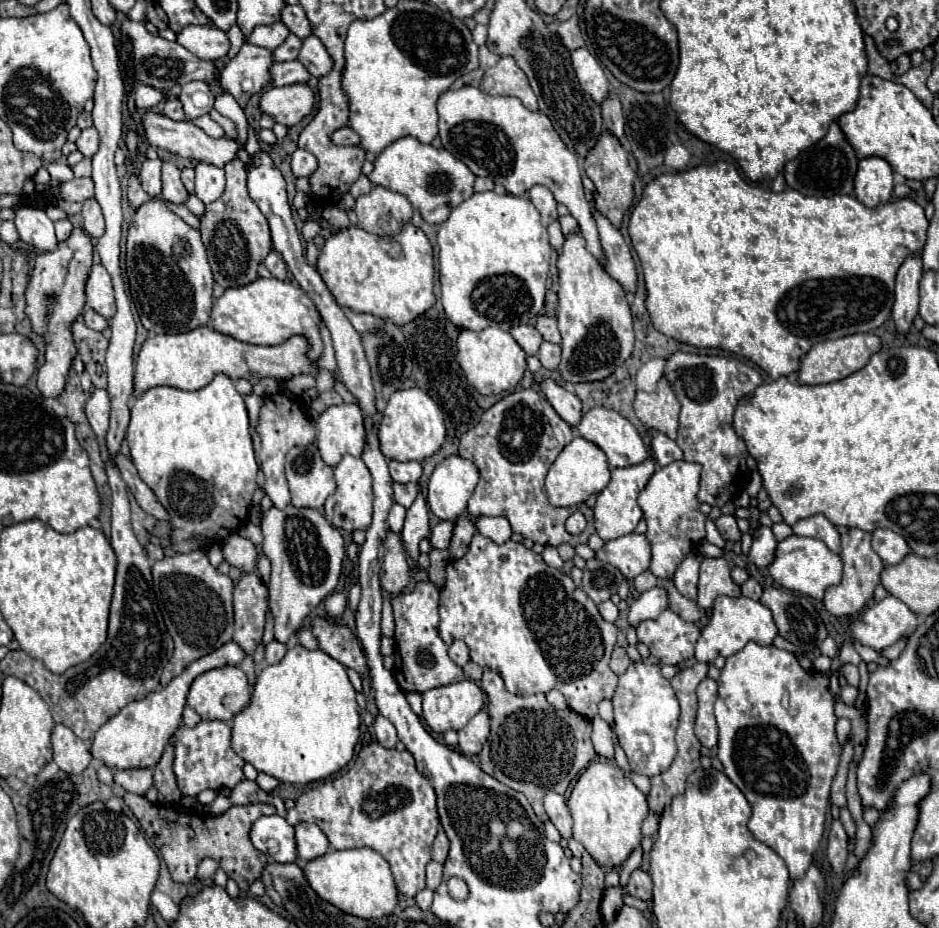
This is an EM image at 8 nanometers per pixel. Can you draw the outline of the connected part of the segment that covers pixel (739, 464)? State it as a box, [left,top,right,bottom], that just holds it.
[664,353,762,507]

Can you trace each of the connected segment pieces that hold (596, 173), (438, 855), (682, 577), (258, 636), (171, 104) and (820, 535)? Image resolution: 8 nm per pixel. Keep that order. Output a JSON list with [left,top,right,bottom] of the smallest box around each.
[[584,131,636,227],[432,829,450,863],[672,551,702,599],[234,573,268,655],[162,97,186,121],[792,515,840,553]]

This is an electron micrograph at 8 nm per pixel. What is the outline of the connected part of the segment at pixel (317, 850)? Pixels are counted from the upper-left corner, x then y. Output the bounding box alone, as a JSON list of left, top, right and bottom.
[296,823,328,861]

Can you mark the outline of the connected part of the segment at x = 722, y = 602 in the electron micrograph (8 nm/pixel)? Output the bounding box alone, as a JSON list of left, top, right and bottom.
[696,597,778,663]

